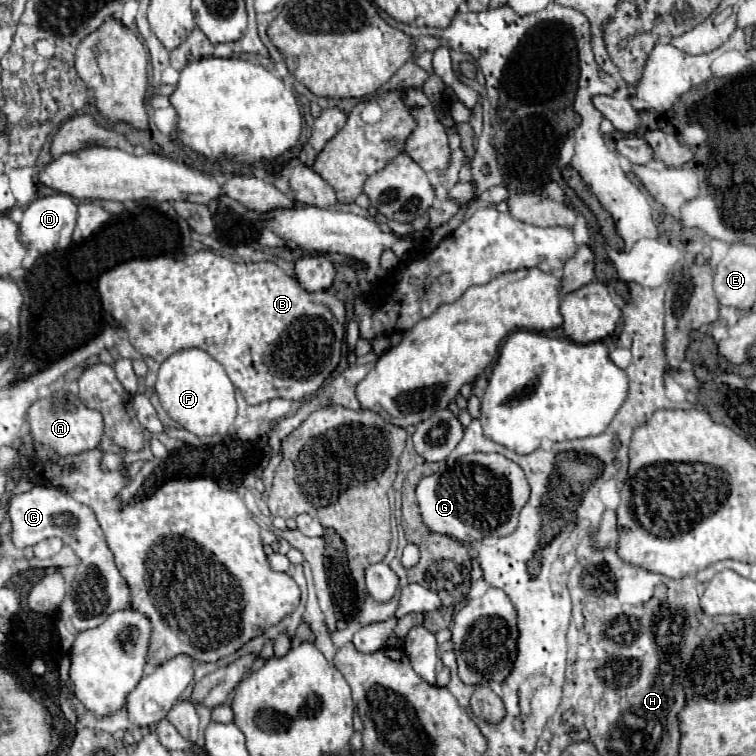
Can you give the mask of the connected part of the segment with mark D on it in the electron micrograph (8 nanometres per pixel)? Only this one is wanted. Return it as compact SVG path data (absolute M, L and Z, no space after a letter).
M55 193L49 197L39 197L33 203L29 203L27 209L23 211L23 219L19 223L19 241L27 249L35 249L41 255L51 253L51 251L63 251L71 243L75 217L77 217L77 203L71 195Z

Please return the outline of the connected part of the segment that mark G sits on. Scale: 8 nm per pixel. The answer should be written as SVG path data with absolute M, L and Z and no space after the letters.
M471 453L471 455L459 457L455 461L455 465L447 467L443 473L439 471L439 473L423 477L417 483L415 495L417 495L417 505L419 505L419 513L423 517L423 523L427 525L427 529L431 533L449 535L457 541L469 543L469 541L479 541L491 533L495 533L495 537L505 537L505 535L513 533L517 527L519 509L529 499L529 485L527 485L523 469L517 463L513 463L511 459L507 459L505 455Z

